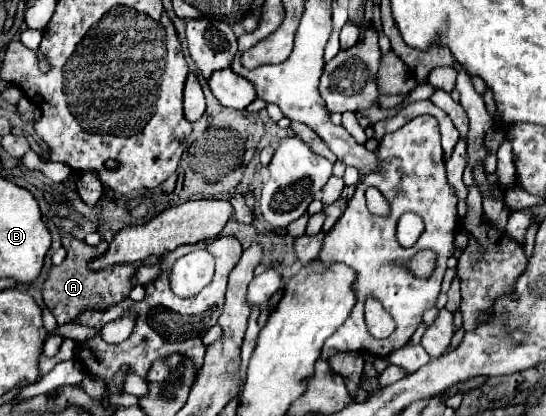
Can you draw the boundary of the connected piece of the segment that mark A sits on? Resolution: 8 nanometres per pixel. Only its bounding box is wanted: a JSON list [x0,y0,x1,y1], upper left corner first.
[42,234,138,324]

